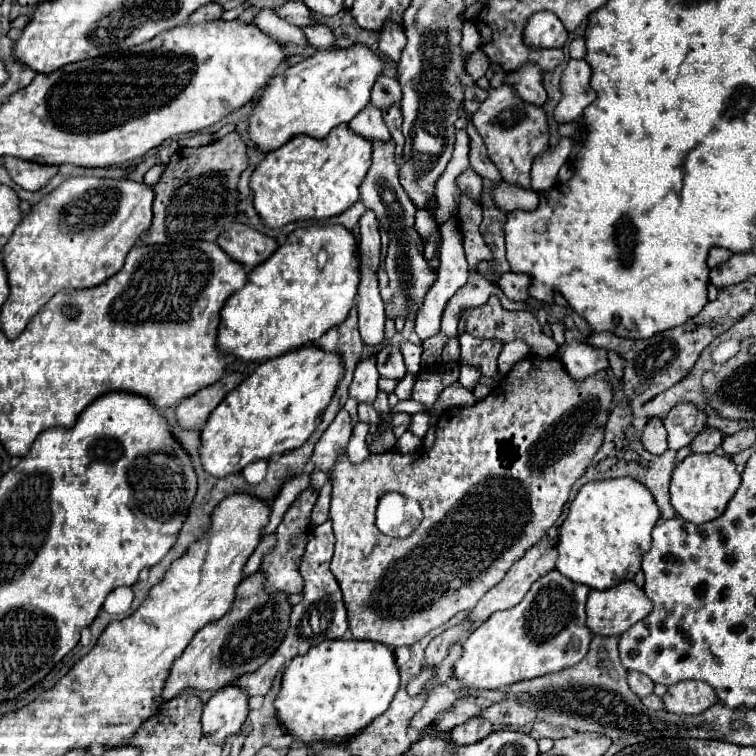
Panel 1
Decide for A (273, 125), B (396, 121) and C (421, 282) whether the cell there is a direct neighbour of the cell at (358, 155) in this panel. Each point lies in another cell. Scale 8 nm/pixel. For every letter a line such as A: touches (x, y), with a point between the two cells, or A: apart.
A: touches (308, 136)
B: apart
C: touches (366, 171)

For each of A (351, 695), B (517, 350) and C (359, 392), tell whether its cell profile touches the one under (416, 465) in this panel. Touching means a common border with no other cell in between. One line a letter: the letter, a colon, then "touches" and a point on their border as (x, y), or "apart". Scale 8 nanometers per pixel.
A: touches (371, 640)
B: touches (517, 362)
C: apart

